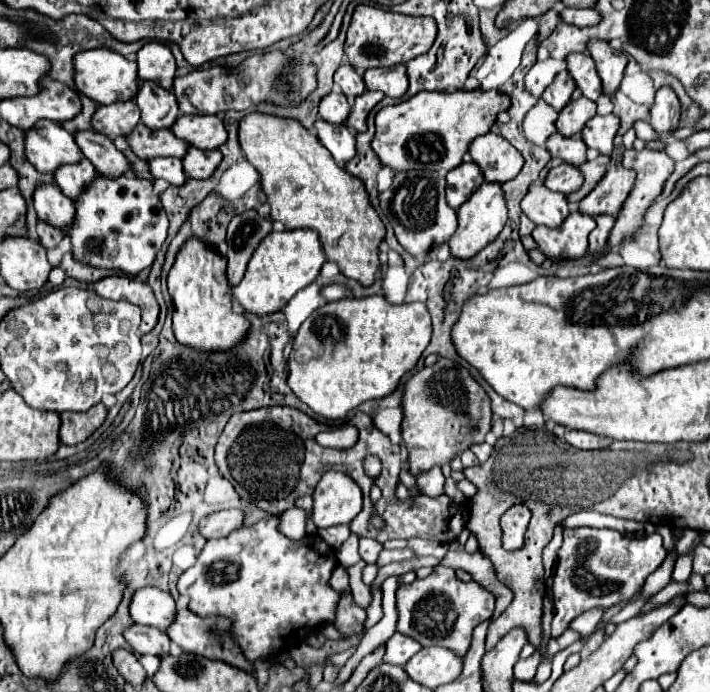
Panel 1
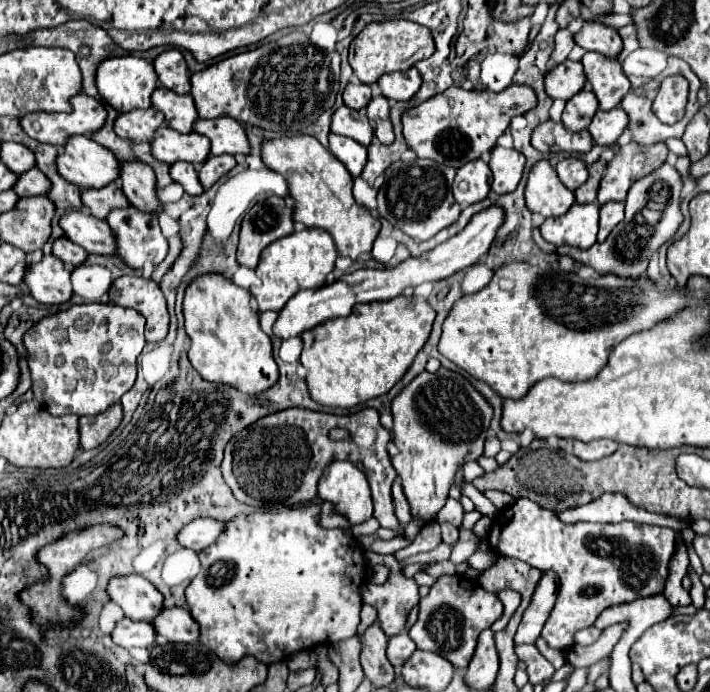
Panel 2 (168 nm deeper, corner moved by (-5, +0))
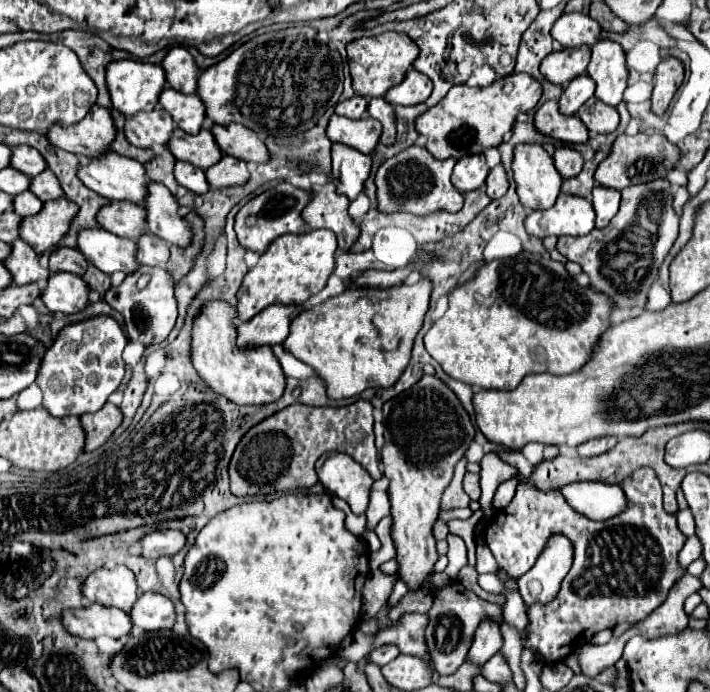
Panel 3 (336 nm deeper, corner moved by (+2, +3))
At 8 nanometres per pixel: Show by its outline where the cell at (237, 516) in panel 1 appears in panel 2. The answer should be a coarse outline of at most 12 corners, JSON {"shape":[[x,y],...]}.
{"shape":[[199,517],[177,533],[185,549],[203,551],[225,523]]}

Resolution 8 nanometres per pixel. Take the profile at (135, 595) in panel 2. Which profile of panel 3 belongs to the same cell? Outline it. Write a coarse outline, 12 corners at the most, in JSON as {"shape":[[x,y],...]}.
{"shape":[[126,566],[100,568],[82,594],[96,604],[130,612],[140,596]]}

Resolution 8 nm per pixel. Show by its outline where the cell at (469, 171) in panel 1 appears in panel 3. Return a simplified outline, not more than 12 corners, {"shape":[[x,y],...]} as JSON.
{"shape":[[484,154],[456,162],[452,184],[460,194],[484,186]]}

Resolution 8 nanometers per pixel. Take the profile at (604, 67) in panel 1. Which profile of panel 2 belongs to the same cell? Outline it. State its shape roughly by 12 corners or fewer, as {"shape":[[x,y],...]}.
{"shape":[[583,21],[575,43],[607,57],[623,47],[613,27]]}

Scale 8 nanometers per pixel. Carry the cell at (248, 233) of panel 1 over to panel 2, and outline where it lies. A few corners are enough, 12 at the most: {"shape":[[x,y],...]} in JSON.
{"shape":[[271,195],[243,217],[237,261],[293,233],[293,207]]}

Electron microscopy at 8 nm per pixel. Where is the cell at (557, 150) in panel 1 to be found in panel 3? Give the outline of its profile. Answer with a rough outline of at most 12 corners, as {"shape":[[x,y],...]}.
{"shape":[[546,102],[534,116],[534,128],[550,138],[580,144],[588,130],[576,116]]}

